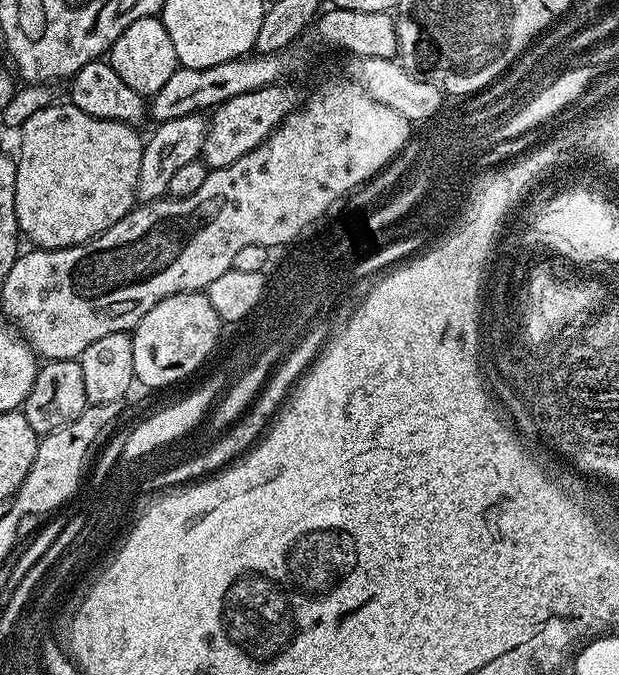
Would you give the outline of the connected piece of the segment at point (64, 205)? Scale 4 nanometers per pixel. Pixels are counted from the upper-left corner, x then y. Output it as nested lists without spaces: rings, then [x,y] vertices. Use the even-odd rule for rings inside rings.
[[[71,102],[51,103],[47,108],[38,110],[30,118],[26,118],[23,127],[19,129],[20,156],[16,160],[16,226],[17,229],[29,240],[29,245],[36,248],[69,248],[75,244],[84,244],[88,240],[101,236],[114,222],[118,222],[127,212],[131,212],[137,203],[136,187],[138,186],[138,169],[142,167],[142,150],[144,140],[136,133],[137,129],[131,124],[123,124],[117,120],[103,120],[94,118],[82,110],[78,110]]]

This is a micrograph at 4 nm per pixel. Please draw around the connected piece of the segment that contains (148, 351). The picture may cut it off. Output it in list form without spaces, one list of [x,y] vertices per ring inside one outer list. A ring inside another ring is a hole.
[[[203,291],[179,292],[167,296],[154,310],[150,310],[136,323],[131,333],[134,346],[134,374],[139,383],[144,383],[150,390],[160,390],[160,366],[162,360],[170,360],[170,366],[180,366],[180,360],[199,362],[203,365],[211,354],[216,339],[220,336],[222,321],[220,315],[210,306]]]

